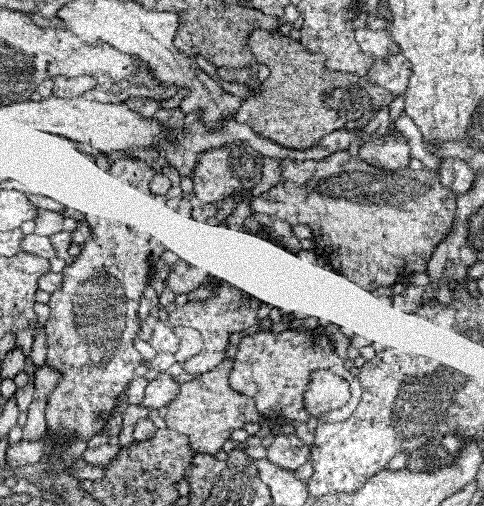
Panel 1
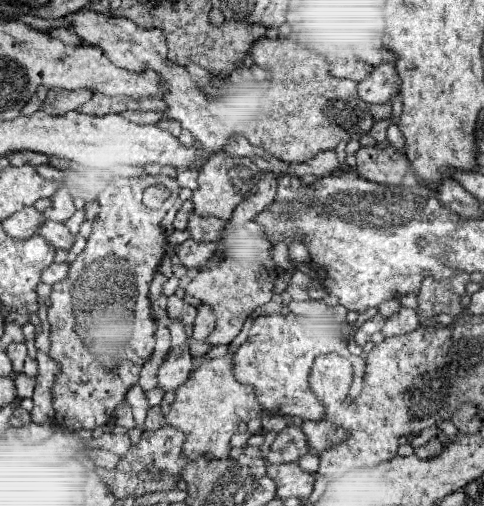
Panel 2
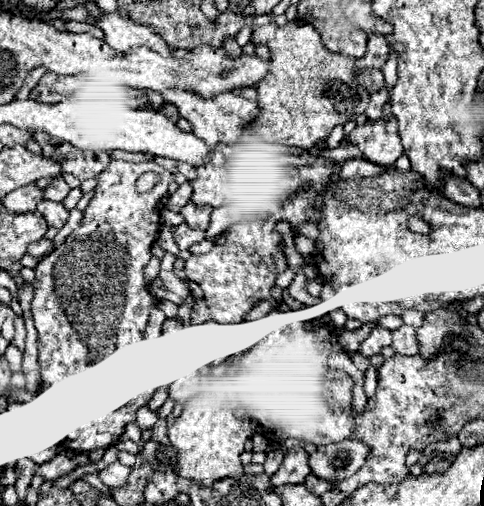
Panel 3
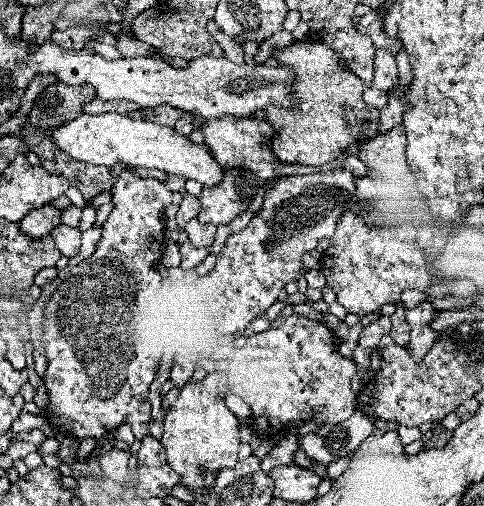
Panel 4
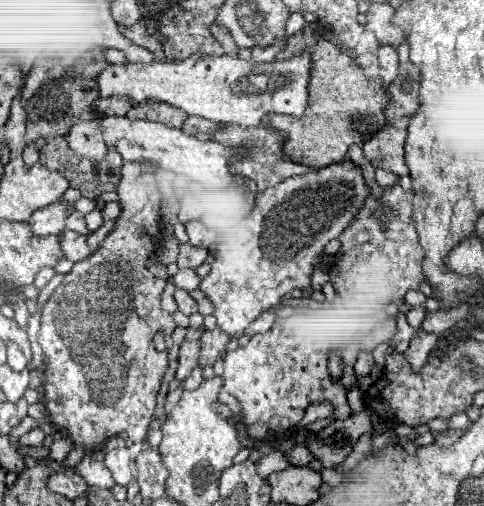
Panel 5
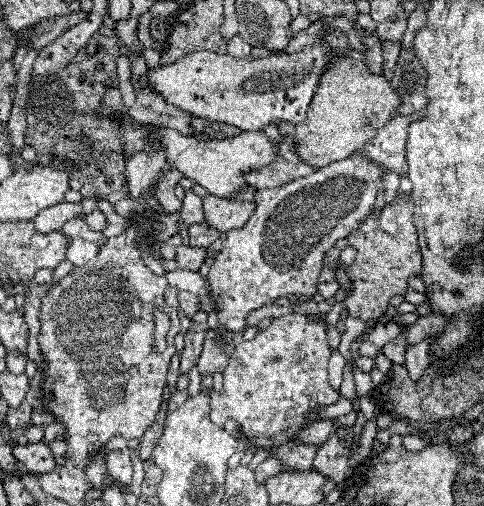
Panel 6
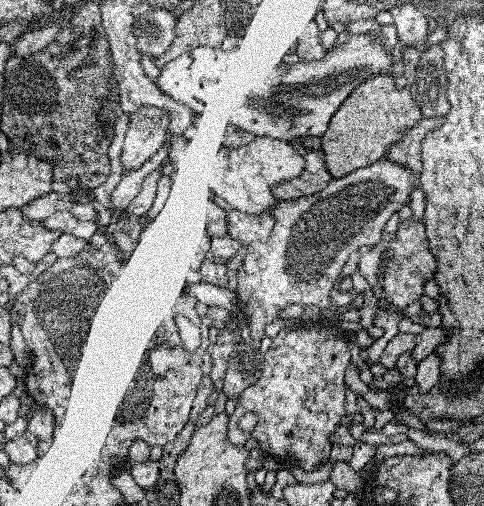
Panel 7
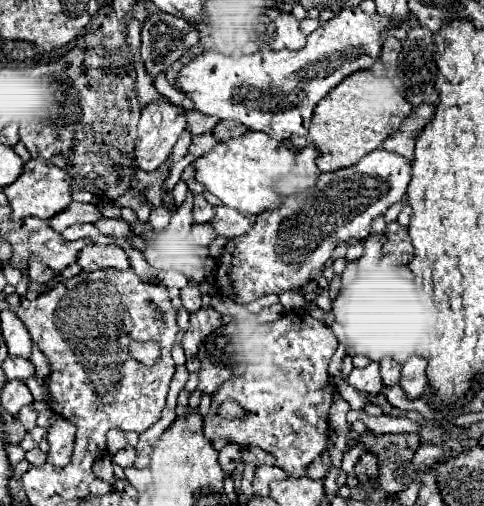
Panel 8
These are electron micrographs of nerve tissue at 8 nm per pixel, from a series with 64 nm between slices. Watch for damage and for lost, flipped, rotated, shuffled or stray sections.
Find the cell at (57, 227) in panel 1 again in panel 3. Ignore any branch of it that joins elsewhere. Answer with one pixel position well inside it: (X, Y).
(56, 192)

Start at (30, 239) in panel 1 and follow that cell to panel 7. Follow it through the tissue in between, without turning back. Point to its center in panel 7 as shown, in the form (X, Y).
(68, 246)

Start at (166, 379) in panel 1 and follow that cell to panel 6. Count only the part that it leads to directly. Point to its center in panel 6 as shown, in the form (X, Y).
(194, 338)

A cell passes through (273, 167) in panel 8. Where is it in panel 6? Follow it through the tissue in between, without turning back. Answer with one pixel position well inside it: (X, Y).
(218, 166)

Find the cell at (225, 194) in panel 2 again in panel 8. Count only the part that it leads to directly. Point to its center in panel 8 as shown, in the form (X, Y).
(227, 222)

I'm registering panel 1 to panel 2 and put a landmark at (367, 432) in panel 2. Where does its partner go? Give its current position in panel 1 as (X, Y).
(362, 442)

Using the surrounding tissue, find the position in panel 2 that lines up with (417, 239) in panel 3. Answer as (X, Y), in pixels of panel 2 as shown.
(423, 255)

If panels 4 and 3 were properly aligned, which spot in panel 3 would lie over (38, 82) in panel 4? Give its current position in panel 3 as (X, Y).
(33, 68)

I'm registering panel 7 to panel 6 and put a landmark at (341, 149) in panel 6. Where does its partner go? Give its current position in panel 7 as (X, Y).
(357, 157)

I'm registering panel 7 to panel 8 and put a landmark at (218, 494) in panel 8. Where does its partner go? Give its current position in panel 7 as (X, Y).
(239, 505)

